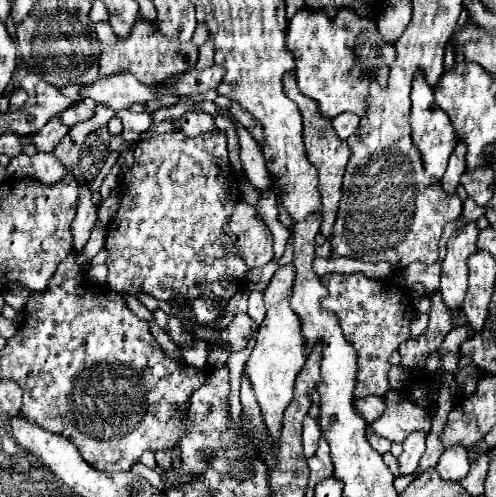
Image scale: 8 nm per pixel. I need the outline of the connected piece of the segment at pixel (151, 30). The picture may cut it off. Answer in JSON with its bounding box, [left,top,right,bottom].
[99,19,199,85]

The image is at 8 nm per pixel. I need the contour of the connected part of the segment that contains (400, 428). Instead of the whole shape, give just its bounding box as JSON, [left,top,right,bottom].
[367,389,431,443]

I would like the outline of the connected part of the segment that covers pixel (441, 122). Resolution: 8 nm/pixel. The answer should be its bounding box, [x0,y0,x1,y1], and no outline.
[411,73,457,180]

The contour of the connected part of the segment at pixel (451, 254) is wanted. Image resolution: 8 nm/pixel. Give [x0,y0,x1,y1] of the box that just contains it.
[441,223,479,317]

